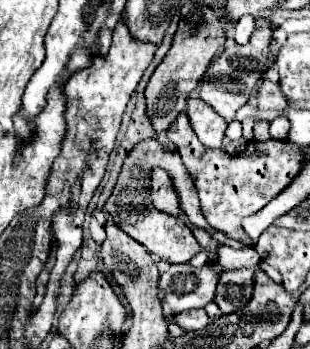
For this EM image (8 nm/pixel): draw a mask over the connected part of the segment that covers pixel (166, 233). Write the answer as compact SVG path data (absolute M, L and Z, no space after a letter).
M154 138L144 140L144 142L136 144L134 150L124 160L124 166L122 166L118 182L112 190L112 196L104 204L106 212L112 216L112 220L128 236L132 236L136 242L140 242L154 258L166 260L166 262L190 262L202 248L198 246L190 228L182 220L178 220L174 216L168 216L168 214L162 214L152 206L150 194L146 194L150 190L152 166L172 168L172 172L186 172L186 168L180 162L180 156L174 150L162 148L158 144L158 140L154 140Z

